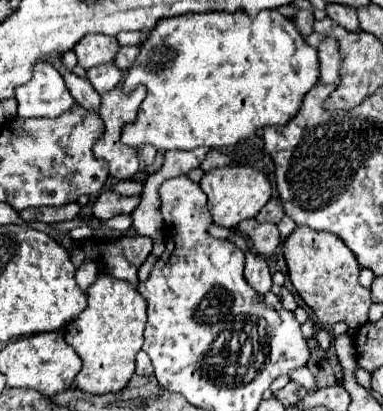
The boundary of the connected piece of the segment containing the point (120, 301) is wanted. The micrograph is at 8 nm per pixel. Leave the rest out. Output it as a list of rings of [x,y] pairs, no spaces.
[[[98,273],[96,281],[88,287],[88,307],[76,321],[64,327],[66,343],[82,359],[82,369],[74,383],[78,389],[102,395],[116,393],[126,387],[134,375],[134,357],[142,349],[146,327],[146,301],[140,297],[134,285],[128,281],[116,281],[116,277],[104,277]]]

